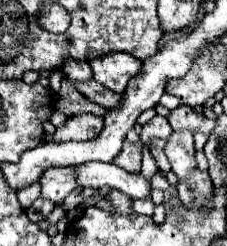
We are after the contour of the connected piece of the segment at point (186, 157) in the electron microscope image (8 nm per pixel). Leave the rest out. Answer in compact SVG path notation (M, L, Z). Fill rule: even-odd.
M180 130L180 132L172 132L166 140L164 152L172 164L172 170L176 172L178 178L184 178L186 174L190 174L196 168L196 160L194 160L194 138L190 134L190 130Z

